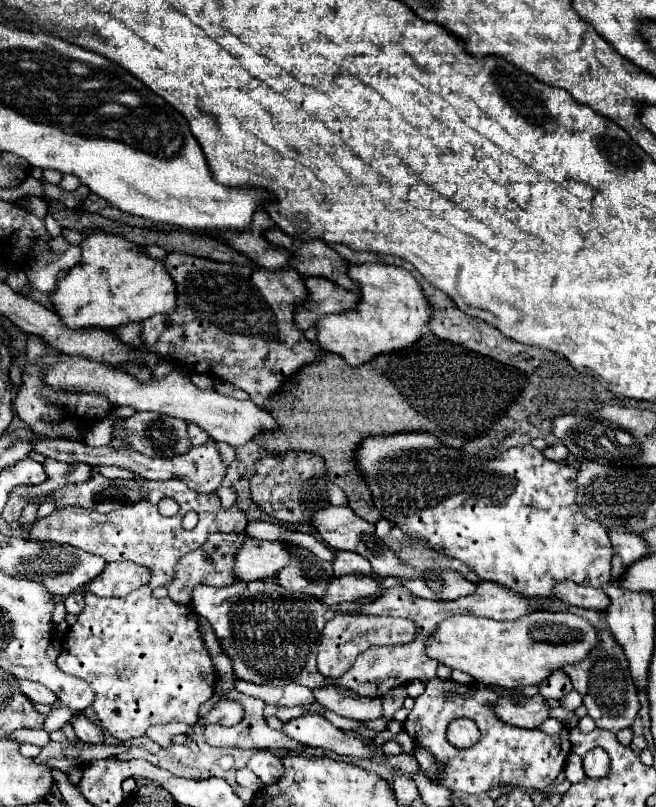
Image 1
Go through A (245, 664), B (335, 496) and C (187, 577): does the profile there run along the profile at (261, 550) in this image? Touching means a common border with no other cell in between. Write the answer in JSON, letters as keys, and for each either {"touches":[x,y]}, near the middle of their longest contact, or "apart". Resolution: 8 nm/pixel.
{"A":{"touches":[256,580]},"B":"apart","C":{"touches":[234,559]}}

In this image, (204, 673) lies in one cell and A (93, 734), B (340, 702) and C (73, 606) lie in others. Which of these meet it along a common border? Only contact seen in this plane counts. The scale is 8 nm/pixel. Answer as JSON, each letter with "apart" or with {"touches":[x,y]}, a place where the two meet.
{"A":{"touches":[100,727]},"B":"apart","C":{"touches":[84,604]}}

